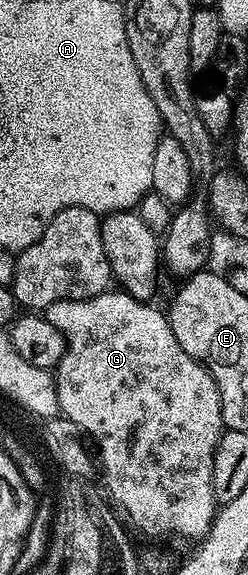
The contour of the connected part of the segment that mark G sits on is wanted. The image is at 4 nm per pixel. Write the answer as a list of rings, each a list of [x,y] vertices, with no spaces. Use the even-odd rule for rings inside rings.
[[[109,289],[103,295],[95,295],[93,299],[63,299],[43,308],[44,319],[63,331],[64,339],[68,342],[62,361],[54,371],[56,392],[63,418],[74,421],[81,432],[88,434],[89,431],[96,438],[96,443],[100,446],[100,459],[104,462],[104,475],[108,478],[108,487],[112,490],[113,497],[116,498],[115,506],[128,514],[127,522],[129,524],[132,522],[142,534],[149,535],[152,539],[177,535],[180,539],[200,541],[212,530],[218,515],[218,496],[216,486],[212,483],[212,470],[216,448],[219,447],[226,431],[224,398],[220,395],[220,384],[217,383],[215,375],[203,363],[196,360],[191,350],[185,349],[178,341],[176,328],[170,322],[169,316],[165,312],[163,315],[158,308],[151,307],[152,305],[151,302],[130,297],[123,289]]]

